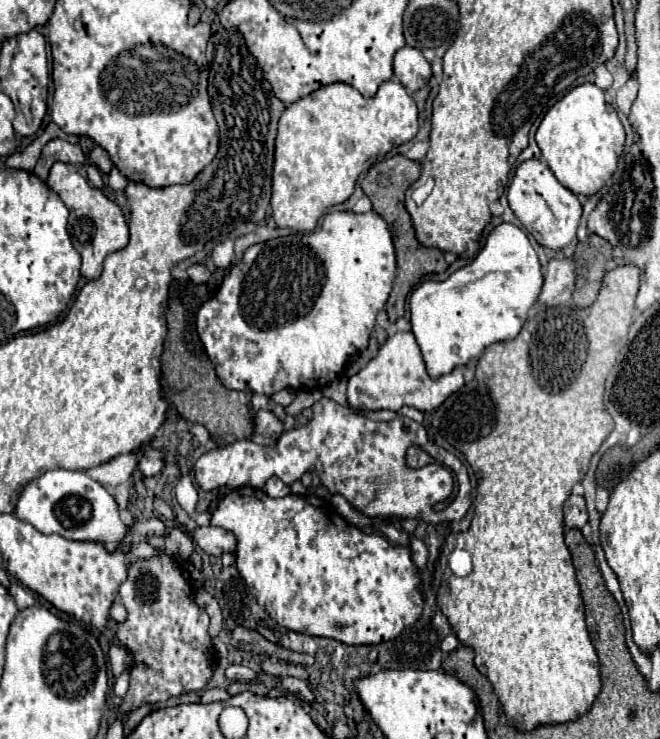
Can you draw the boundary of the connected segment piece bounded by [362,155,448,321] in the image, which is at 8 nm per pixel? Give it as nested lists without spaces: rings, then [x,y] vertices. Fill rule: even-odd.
[[[394,155],[394,157],[382,159],[380,163],[372,165],[368,175],[362,179],[364,193],[370,197],[370,201],[374,205],[374,211],[388,221],[392,237],[394,237],[394,247],[396,247],[396,257],[398,257],[398,271],[396,271],[392,293],[390,293],[388,303],[386,303],[386,311],[388,311],[388,317],[392,321],[396,321],[398,317],[404,315],[406,295],[412,291],[412,287],[424,275],[442,273],[442,271],[448,269],[448,263],[444,259],[444,251],[440,251],[436,247],[424,247],[424,245],[418,243],[412,219],[410,219],[410,215],[408,215],[408,211],[404,207],[404,193],[420,177],[420,169],[422,169],[420,161],[412,161],[412,159],[404,157],[404,155]]]

